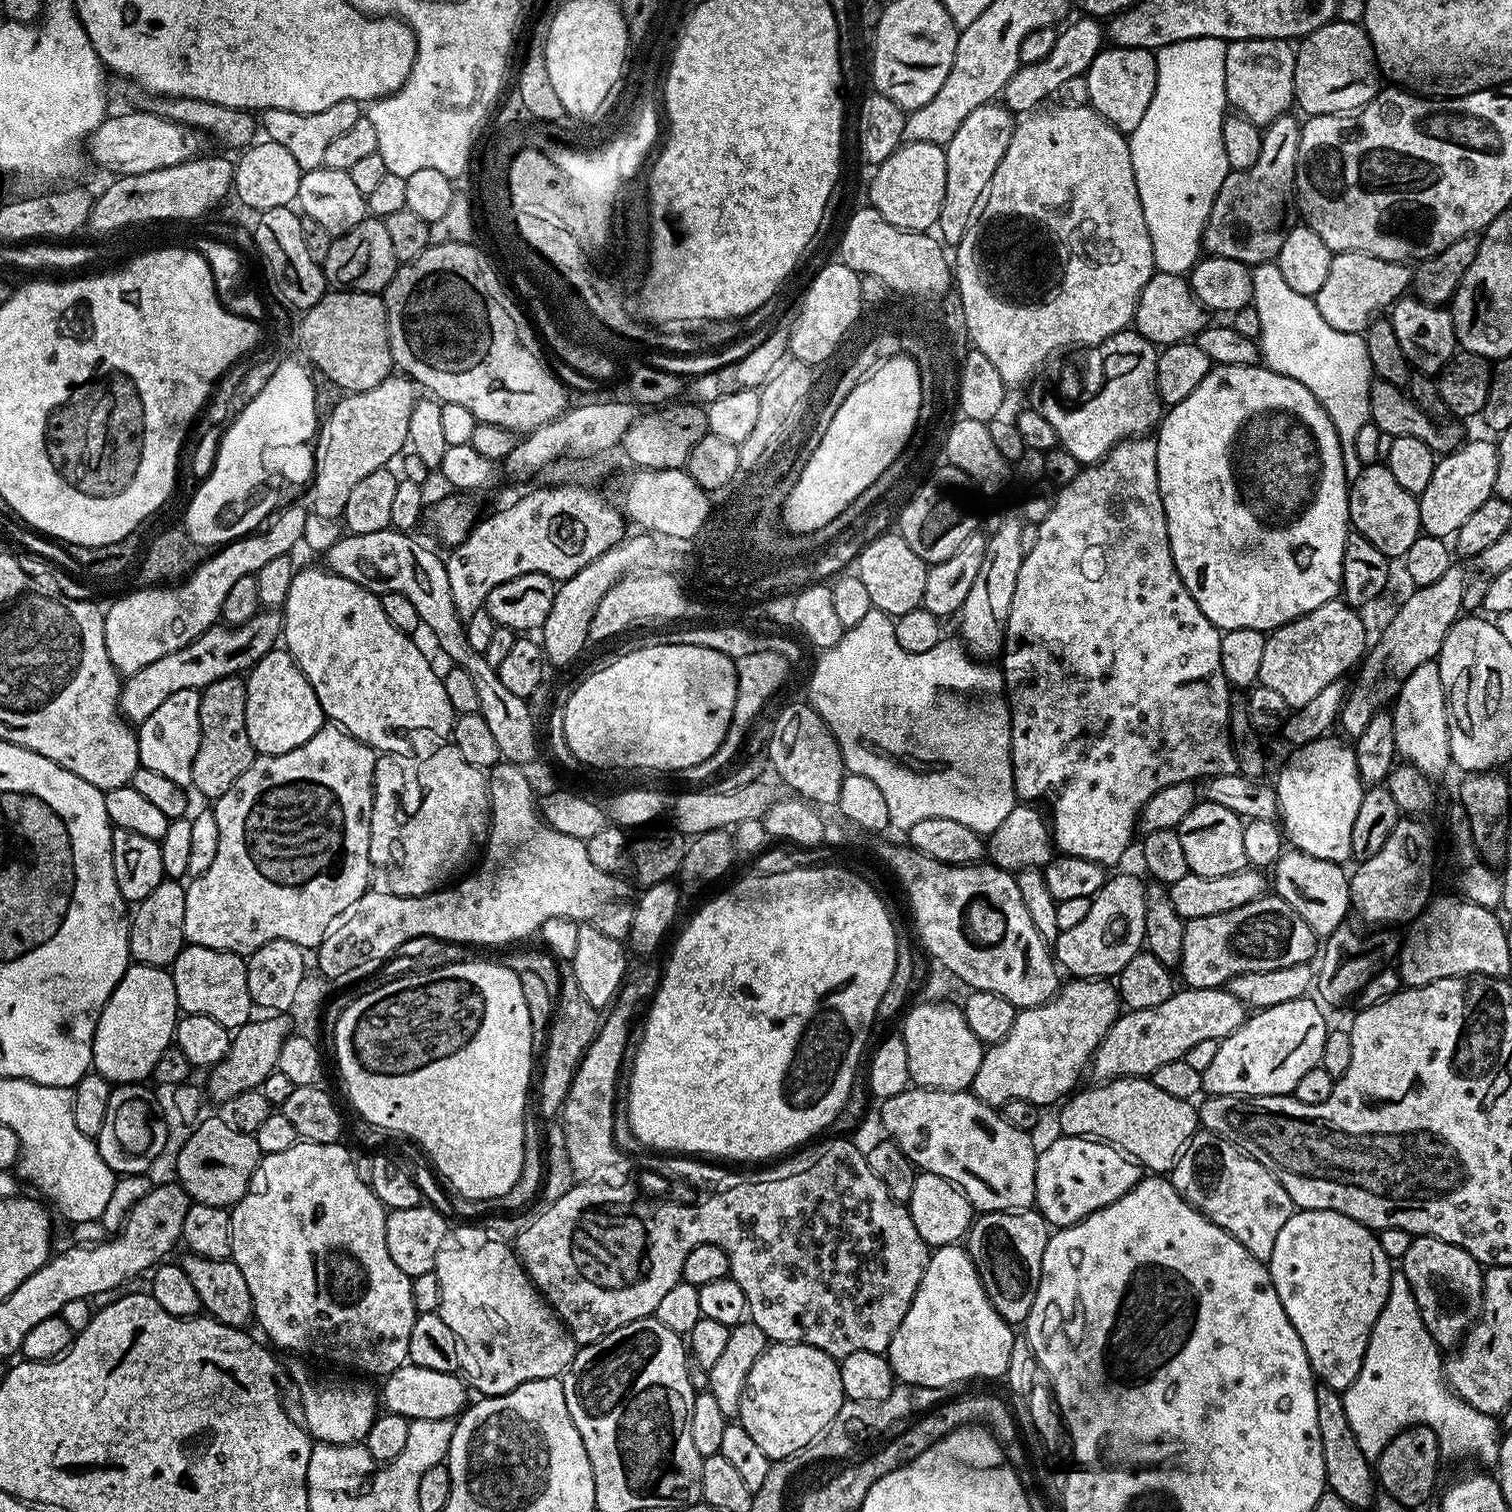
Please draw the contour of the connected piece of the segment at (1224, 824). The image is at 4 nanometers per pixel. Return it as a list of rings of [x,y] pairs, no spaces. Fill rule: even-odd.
[[[1198,802],[1182,818],[1175,828],[1179,840],[1182,841],[1182,851],[1186,853],[1188,871],[1193,876],[1206,878],[1222,878],[1226,874],[1238,874],[1249,867],[1246,850],[1242,846],[1242,830],[1244,820],[1234,814],[1234,810],[1226,810],[1226,806]]]

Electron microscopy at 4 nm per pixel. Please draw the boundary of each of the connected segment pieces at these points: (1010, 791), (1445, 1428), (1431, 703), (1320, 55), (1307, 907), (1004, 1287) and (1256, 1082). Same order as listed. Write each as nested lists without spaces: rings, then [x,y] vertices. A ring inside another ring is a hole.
[[[874,607],[870,614],[865,614],[862,622],[858,622],[858,626],[845,631],[838,646],[823,649],[817,656],[820,657],[812,668],[807,699],[834,734],[842,750],[845,769],[851,774],[862,774],[862,778],[870,778],[870,782],[875,782],[878,790],[882,790],[886,807],[890,810],[890,825],[893,829],[907,830],[914,826],[914,822],[922,822],[922,818],[954,818],[954,822],[962,822],[962,826],[970,826],[970,830],[981,834],[990,834],[1002,826],[1006,814],[1010,814],[1010,810],[1018,803],[1018,797],[1012,784],[1012,713],[1006,699],[1004,673],[999,667],[969,656],[963,643],[956,638],[941,638],[938,646],[934,646],[934,650],[926,650],[926,654],[910,654],[898,646],[893,617]]]
[[[1403,1270],[1393,1271],[1390,1290],[1386,1298],[1386,1306],[1382,1306],[1382,1314],[1378,1314],[1378,1322],[1374,1322],[1374,1330],[1370,1334],[1370,1342],[1366,1346],[1366,1354],[1362,1362],[1362,1370],[1358,1370],[1358,1378],[1343,1392],[1346,1418],[1350,1421],[1350,1430],[1354,1430],[1354,1439],[1362,1454],[1366,1454],[1369,1462],[1375,1462],[1386,1450],[1388,1443],[1403,1428],[1414,1424],[1425,1424],[1432,1428],[1438,1438],[1441,1453],[1454,1456],[1460,1460],[1463,1456],[1477,1456],[1480,1460],[1495,1461],[1500,1455],[1502,1424],[1496,1416],[1487,1416],[1482,1410],[1474,1410],[1470,1402],[1466,1402],[1448,1387],[1444,1375],[1445,1361],[1440,1360],[1442,1349],[1430,1338],[1430,1330],[1426,1330],[1426,1322],[1422,1322],[1422,1314],[1418,1310],[1418,1302],[1414,1302],[1414,1290],[1410,1290],[1410,1282]]]
[[[1436,660],[1422,662],[1406,682],[1391,705],[1394,742],[1401,761],[1417,768],[1429,778],[1437,778],[1452,764],[1450,726],[1448,725],[1448,694],[1442,686],[1440,665]]]
[[[1339,18],[1331,20],[1326,26],[1318,26],[1318,30],[1303,37],[1295,45],[1295,50],[1292,99],[1295,107],[1304,111],[1305,117],[1356,112],[1380,93],[1382,73],[1363,23],[1355,24]]]
[[[1286,850],[1281,854],[1274,865],[1276,880],[1274,876],[1275,895],[1281,896],[1302,918],[1306,918],[1306,924],[1318,938],[1327,938],[1334,934],[1345,923],[1344,920],[1350,916],[1350,905],[1352,903],[1352,889],[1350,887],[1350,876],[1345,869],[1334,862],[1326,862],[1322,858],[1314,858],[1305,852]]]
[[[1021,1210],[1019,1212],[986,1212],[977,1215],[972,1221],[971,1228],[968,1229],[968,1235],[966,1237],[966,1251],[968,1257],[974,1262],[974,1266],[978,1270],[980,1275],[980,1281],[982,1286],[986,1290],[986,1294],[990,1298],[990,1302],[994,1306],[994,1310],[998,1310],[998,1314],[1010,1325],[1019,1326],[1023,1325],[1028,1319],[1030,1314],[1030,1306],[1034,1306],[1034,1298],[1038,1294],[1038,1282],[1040,1281],[1040,1275],[1042,1274],[1042,1254],[1046,1250],[1048,1245],[1048,1238],[1050,1235],[1050,1225],[1039,1212],[1035,1210]]]
[[[1299,996],[1294,1002],[1282,1002],[1278,1006],[1253,1011],[1249,1015],[1252,1017],[1241,1028],[1240,1025],[1233,1027],[1231,1034],[1220,1041],[1218,1054],[1214,1054],[1210,1066],[1206,1066],[1204,1092],[1208,1096],[1287,1096],[1295,1093],[1298,1082],[1319,1065],[1322,1046],[1326,1046],[1326,1034],[1330,1030],[1330,1023],[1324,1017],[1325,1009],[1313,1000]]]

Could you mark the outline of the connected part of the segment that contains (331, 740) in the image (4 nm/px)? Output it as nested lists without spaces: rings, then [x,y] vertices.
[[[325,723],[318,729],[314,738],[286,754],[277,756],[257,755],[252,765],[214,801],[216,825],[218,826],[218,854],[214,854],[214,863],[206,874],[195,877],[186,887],[186,914],[184,915],[184,939],[188,944],[198,946],[210,946],[214,950],[226,950],[251,954],[257,952],[266,942],[285,940],[294,942],[299,948],[315,950],[320,947],[330,929],[347,914],[369,891],[372,867],[370,866],[370,822],[372,821],[372,794],[376,783],[376,761],[378,753],[369,744],[363,744],[358,738],[354,738],[344,731],[339,724]]]

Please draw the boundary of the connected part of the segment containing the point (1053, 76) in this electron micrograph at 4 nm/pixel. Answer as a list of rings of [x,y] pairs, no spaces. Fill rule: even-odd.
[[[1080,18],[1069,26],[1065,32],[1061,31],[1054,42],[1054,50],[1042,58],[1042,62],[1033,64],[1021,64],[1020,68],[1006,82],[1002,93],[1002,103],[1004,107],[1009,108],[1013,114],[1031,114],[1041,107],[1040,104],[1047,96],[1055,94],[1059,88],[1067,86],[1071,80],[1076,80],[1087,73],[1090,62],[1105,47],[1106,28],[1099,19]]]

